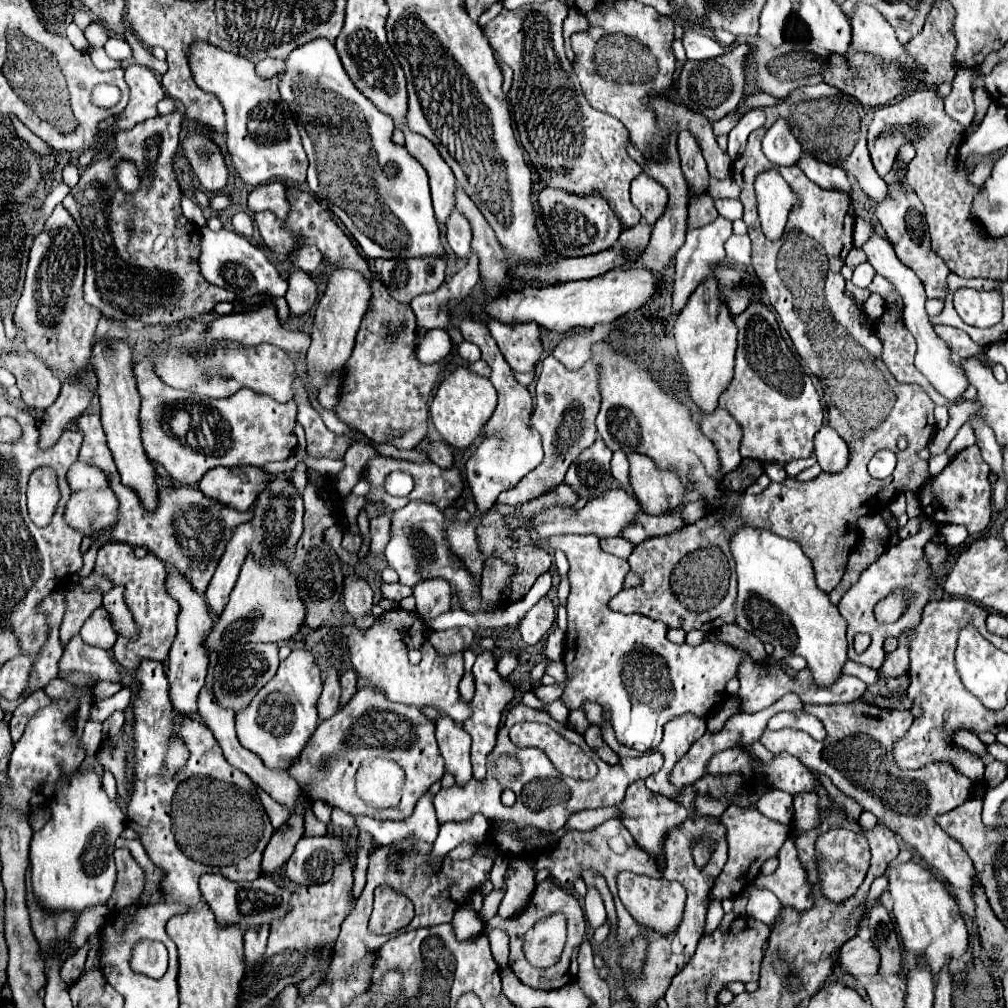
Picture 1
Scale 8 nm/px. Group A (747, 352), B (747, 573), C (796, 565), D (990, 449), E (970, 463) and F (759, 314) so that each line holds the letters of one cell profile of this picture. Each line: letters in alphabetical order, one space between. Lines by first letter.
A F
B C
D
E

